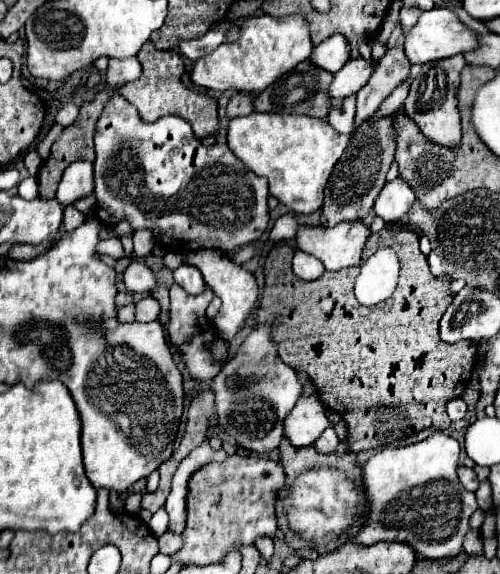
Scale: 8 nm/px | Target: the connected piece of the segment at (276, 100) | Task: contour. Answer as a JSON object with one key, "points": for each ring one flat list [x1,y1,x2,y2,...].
{"points":[[309,60,297,64,289,74,281,76,275,84,265,88,255,98,255,110,259,112,275,112,275,114,307,114,313,118,325,120,331,110,331,96,329,96,329,84,333,82,333,74,313,66]]}

